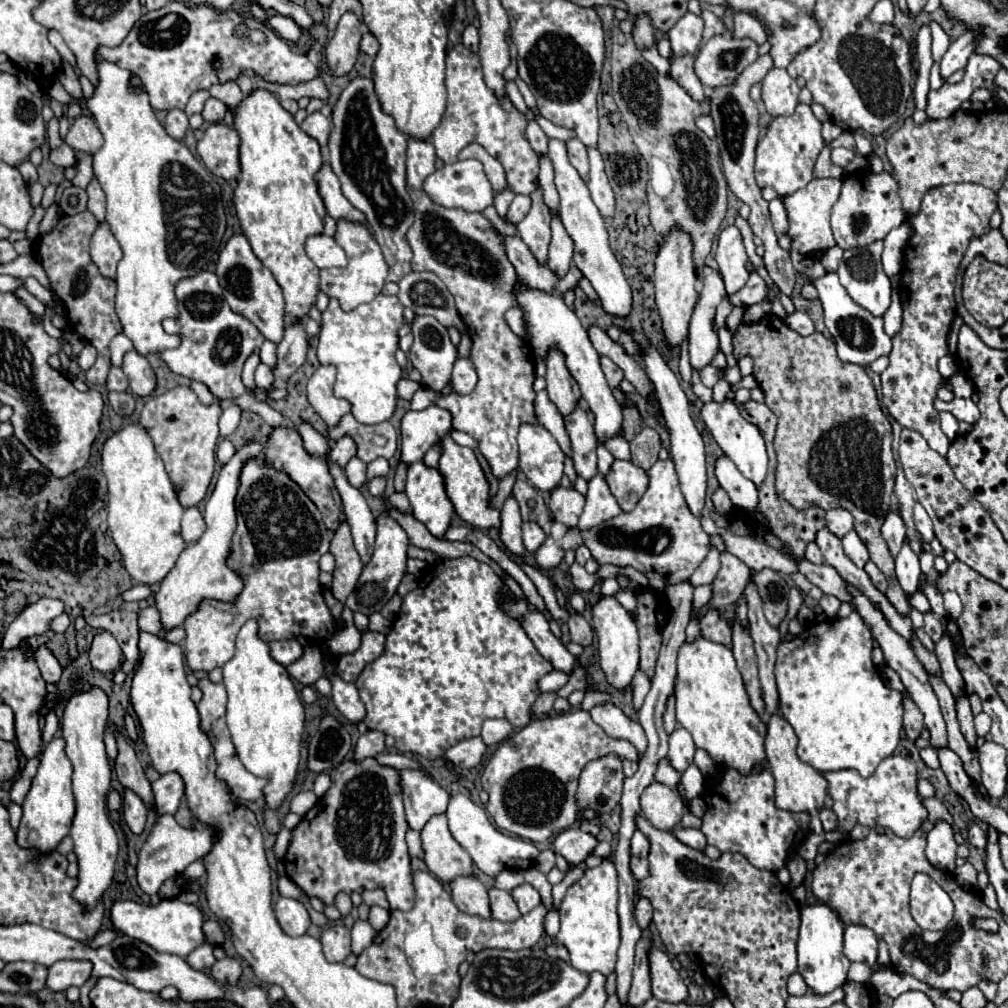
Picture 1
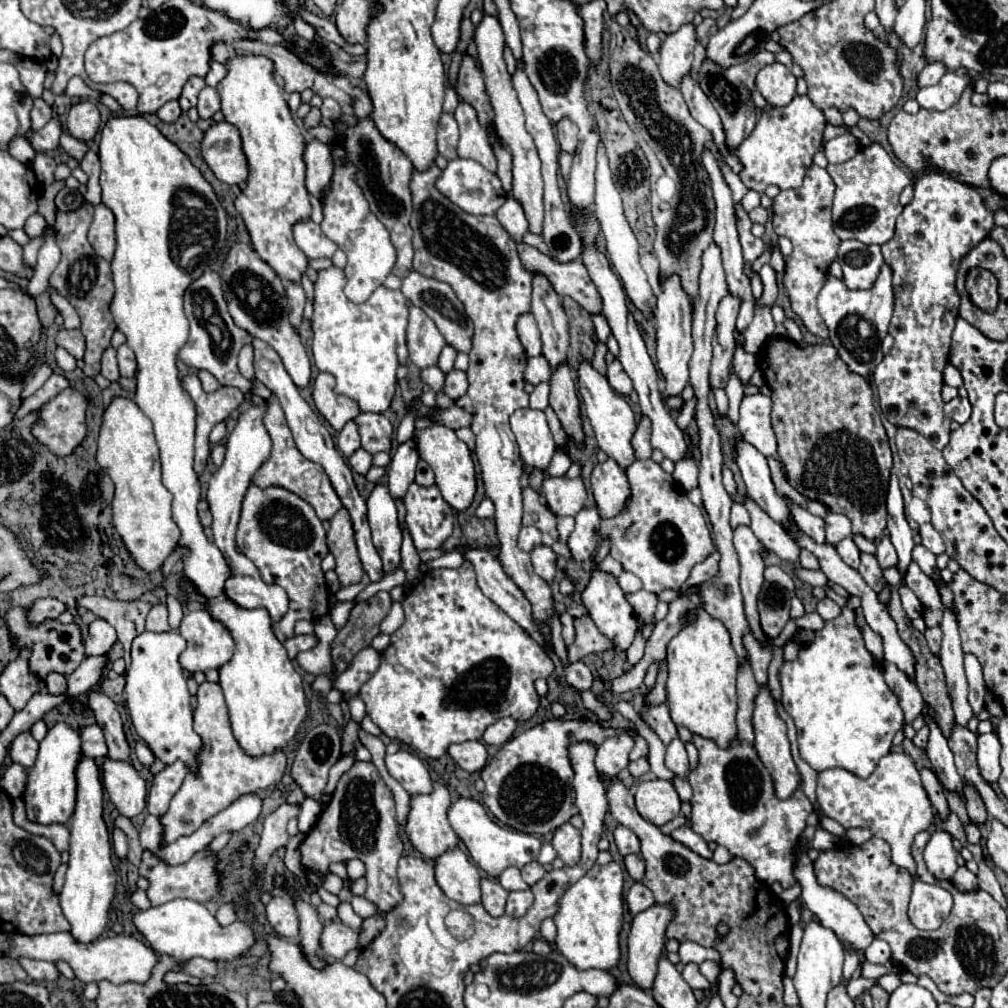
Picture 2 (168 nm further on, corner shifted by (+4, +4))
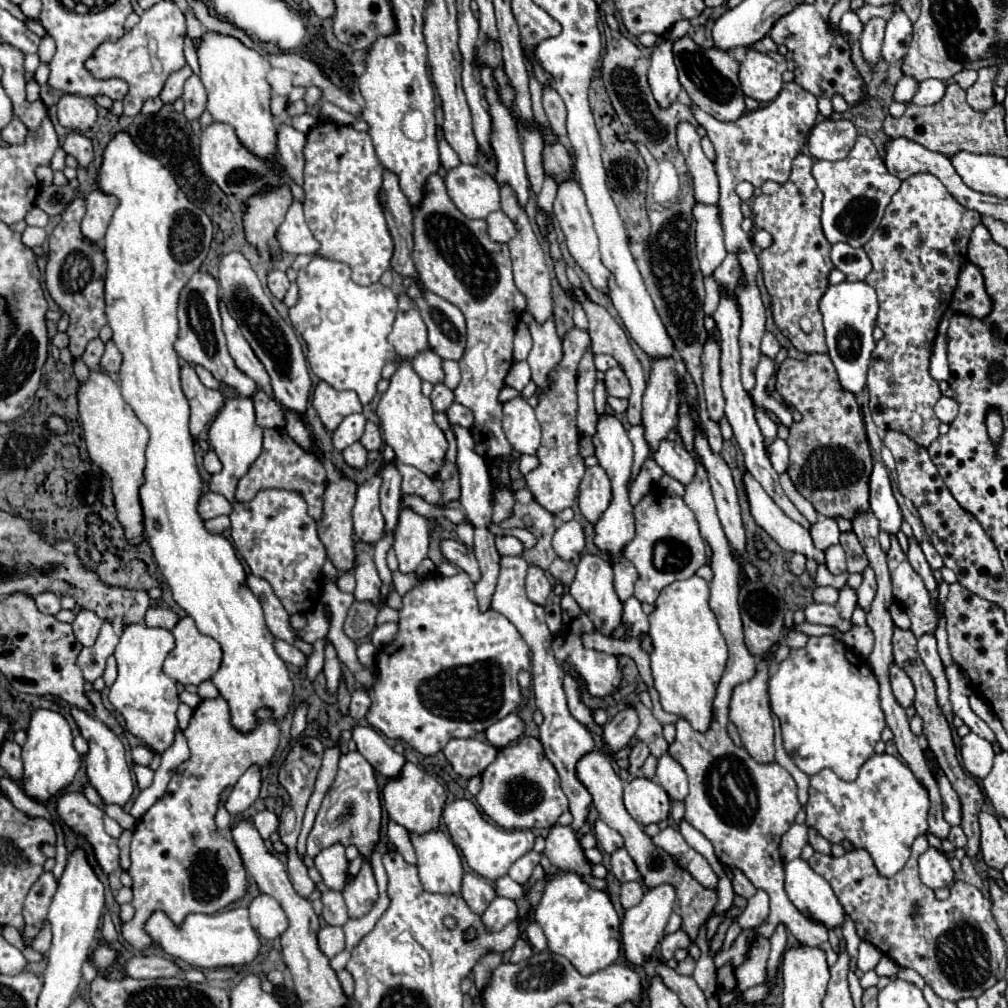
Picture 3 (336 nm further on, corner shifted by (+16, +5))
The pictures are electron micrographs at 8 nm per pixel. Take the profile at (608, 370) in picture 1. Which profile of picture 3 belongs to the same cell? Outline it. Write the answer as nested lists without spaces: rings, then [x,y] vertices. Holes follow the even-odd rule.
[[[620,366],[606,370],[606,374],[604,374],[604,384],[606,384],[606,392],[608,392],[610,396],[616,396],[616,398],[628,398],[628,396],[630,396],[628,378],[626,378],[626,374],[622,372]]]

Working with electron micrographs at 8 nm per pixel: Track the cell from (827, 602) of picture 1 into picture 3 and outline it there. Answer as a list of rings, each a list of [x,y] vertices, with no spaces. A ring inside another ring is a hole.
[[[812,602],[808,604],[808,608],[804,610],[806,614],[806,620],[812,622],[812,624],[828,624],[828,626],[836,626],[840,632],[846,632],[850,630],[852,622],[850,620],[842,620],[836,606],[832,604],[818,604],[818,602]]]

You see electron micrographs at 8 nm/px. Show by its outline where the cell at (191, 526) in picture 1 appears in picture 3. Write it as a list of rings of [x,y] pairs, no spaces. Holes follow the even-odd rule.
[[[206,492],[200,496],[200,502],[198,502],[198,514],[208,520],[208,518],[216,518],[220,514],[230,514],[232,512],[232,504],[220,496],[220,494],[214,494],[214,492]]]

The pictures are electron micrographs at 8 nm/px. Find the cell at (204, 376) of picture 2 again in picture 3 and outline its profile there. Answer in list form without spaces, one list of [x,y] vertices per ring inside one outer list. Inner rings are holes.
[[[194,366],[194,370],[196,370],[196,374],[198,374],[200,382],[202,382],[206,388],[214,388],[214,390],[216,390],[216,388],[220,388],[220,382],[216,382],[208,370],[204,370],[202,366]]]

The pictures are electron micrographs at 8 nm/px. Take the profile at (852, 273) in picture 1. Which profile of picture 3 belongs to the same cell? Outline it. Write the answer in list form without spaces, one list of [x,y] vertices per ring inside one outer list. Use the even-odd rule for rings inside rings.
[[[846,242],[834,244],[832,250],[830,250],[830,258],[832,258],[834,266],[840,272],[844,272],[844,276],[846,276],[848,282],[864,280],[870,274],[870,270],[872,270],[868,254],[862,248],[848,246]]]

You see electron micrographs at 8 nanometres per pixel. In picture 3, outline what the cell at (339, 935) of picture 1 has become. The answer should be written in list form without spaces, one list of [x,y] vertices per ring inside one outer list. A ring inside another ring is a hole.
[[[324,926],[318,930],[318,946],[328,956],[334,958],[344,950],[344,930],[340,926]]]

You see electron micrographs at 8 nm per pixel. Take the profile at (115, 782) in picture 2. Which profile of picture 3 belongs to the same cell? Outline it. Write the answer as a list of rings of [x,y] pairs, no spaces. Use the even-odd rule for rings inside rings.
[[[50,696],[50,700],[56,702],[58,706],[62,706],[62,708],[74,718],[74,722],[76,722],[78,728],[80,728],[80,734],[88,740],[90,750],[88,750],[88,754],[86,754],[86,774],[88,774],[90,784],[92,784],[92,786],[96,788],[96,792],[100,794],[102,802],[104,802],[106,806],[108,806],[108,804],[124,806],[124,804],[130,800],[132,792],[134,792],[134,782],[132,782],[132,772],[130,772],[130,768],[128,768],[128,762],[126,762],[126,758],[124,758],[124,746],[122,746],[122,742],[118,740],[118,736],[116,736],[108,726],[104,726],[100,720],[92,718],[92,716],[90,716],[88,712],[84,712],[84,710],[78,710],[76,706],[66,704],[62,698]]]

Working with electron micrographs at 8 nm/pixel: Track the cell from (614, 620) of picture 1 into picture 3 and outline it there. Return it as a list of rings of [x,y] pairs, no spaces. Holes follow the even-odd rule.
[[[586,554],[580,558],[580,562],[576,566],[576,578],[570,584],[568,592],[578,602],[582,612],[594,622],[594,628],[600,634],[612,636],[614,630],[622,624],[622,602],[612,586],[612,566],[608,562],[604,562],[600,556]]]

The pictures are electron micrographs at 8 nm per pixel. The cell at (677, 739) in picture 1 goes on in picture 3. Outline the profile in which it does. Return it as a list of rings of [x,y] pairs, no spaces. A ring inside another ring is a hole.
[[[670,754],[658,758],[656,782],[670,794],[674,800],[684,800],[688,794],[688,780],[680,762],[676,762]]]

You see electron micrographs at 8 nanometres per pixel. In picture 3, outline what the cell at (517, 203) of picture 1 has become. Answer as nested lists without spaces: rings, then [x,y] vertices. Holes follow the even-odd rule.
[[[502,210],[488,214],[486,222],[488,222],[488,234],[494,242],[510,242],[516,236],[516,226]]]

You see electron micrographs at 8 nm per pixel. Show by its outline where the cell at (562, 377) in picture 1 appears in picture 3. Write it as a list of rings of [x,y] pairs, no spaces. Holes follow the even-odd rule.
[[[508,186],[500,188],[500,196],[502,196],[502,210],[508,214],[508,218],[514,222],[516,226],[516,236],[508,242],[510,246],[510,256],[512,256],[512,266],[514,266],[514,282],[516,288],[524,294],[526,298],[526,312],[532,314],[532,318],[538,324],[544,324],[548,318],[552,318],[552,298],[550,298],[550,274],[544,262],[544,252],[538,244],[536,234],[532,232],[530,220],[526,216],[526,212],[518,206],[516,196],[512,194],[512,190]]]

